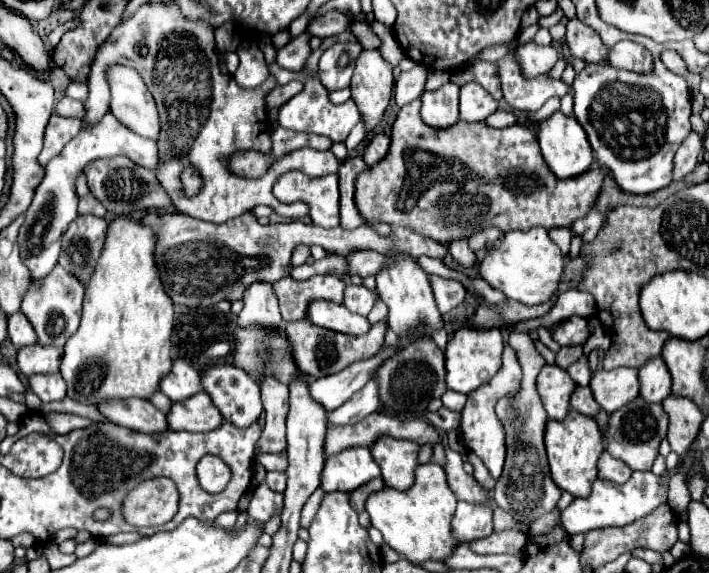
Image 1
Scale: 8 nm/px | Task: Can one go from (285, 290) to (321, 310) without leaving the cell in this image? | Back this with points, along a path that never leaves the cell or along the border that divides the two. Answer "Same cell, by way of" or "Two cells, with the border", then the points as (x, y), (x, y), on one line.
Two cells, with the border (307, 318), (308, 307), (313, 302), (324, 300), (332, 301), (333, 304), (344, 304)

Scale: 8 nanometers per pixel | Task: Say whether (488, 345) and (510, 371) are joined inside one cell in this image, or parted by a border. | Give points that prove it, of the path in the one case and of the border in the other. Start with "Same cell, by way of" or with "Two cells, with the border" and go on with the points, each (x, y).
Two cells, with the border (467, 394), (479, 389), (482, 385), (488, 383), (492, 377), (496, 376), (498, 369), (501, 367), (502, 353), (506, 344)

